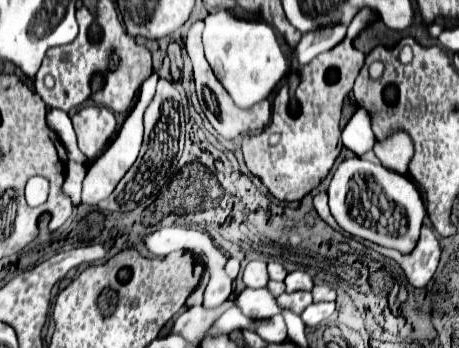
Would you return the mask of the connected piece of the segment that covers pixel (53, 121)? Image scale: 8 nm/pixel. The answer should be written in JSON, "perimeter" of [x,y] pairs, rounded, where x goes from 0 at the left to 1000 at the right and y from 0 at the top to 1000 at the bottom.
{"perimeter":[[[107,316],[102,322],[102,362],[129,391],[129,402],[137,408],[137,420],[146,425],[146,443],[150,443],[150,460],[163,460],[172,471],[185,471],[185,448],[172,437],[168,425],[168,402],[163,402],[163,374],[159,374],[159,356],[155,356],[155,339],[146,322],[137,316]]]}

